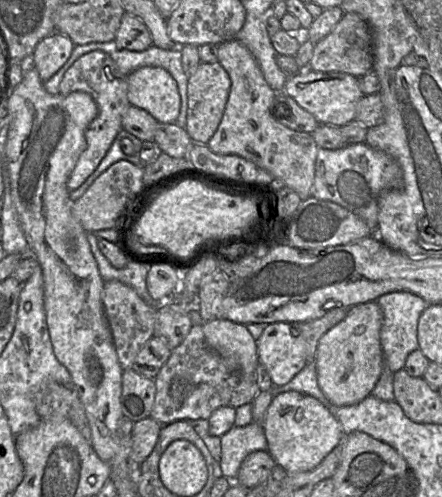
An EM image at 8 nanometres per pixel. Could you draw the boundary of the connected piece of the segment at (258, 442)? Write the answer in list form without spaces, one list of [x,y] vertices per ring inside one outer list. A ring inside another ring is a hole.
[[[255,422],[243,427],[234,425],[220,439],[221,471],[224,477],[232,481],[236,481],[241,463],[247,455],[254,451],[268,449],[264,429]]]

